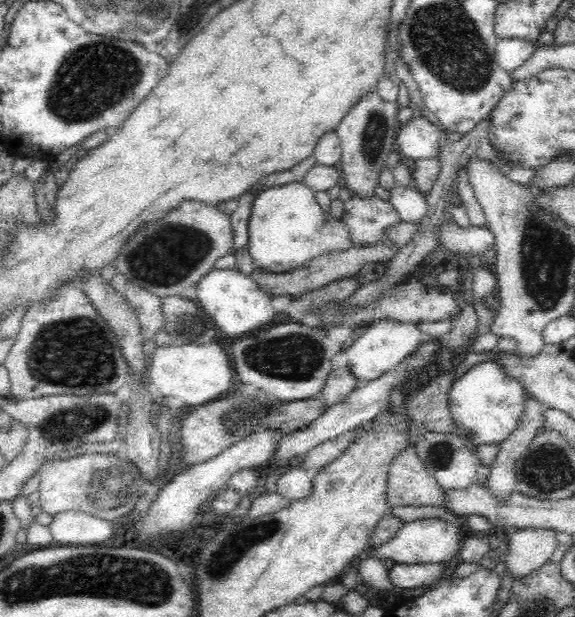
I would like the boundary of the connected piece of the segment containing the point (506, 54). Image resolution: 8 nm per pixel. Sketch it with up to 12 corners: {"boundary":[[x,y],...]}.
{"boundary":[[520,38],[499,40],[496,61],[511,73],[538,47]]}

